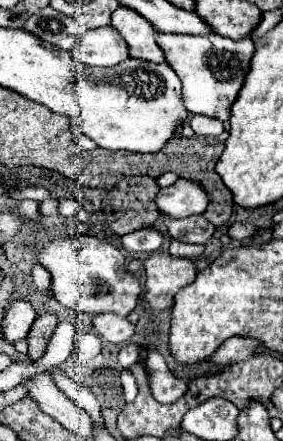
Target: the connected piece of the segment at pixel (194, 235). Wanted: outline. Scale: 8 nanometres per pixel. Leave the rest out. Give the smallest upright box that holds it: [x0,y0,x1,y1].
[166,216,216,244]

